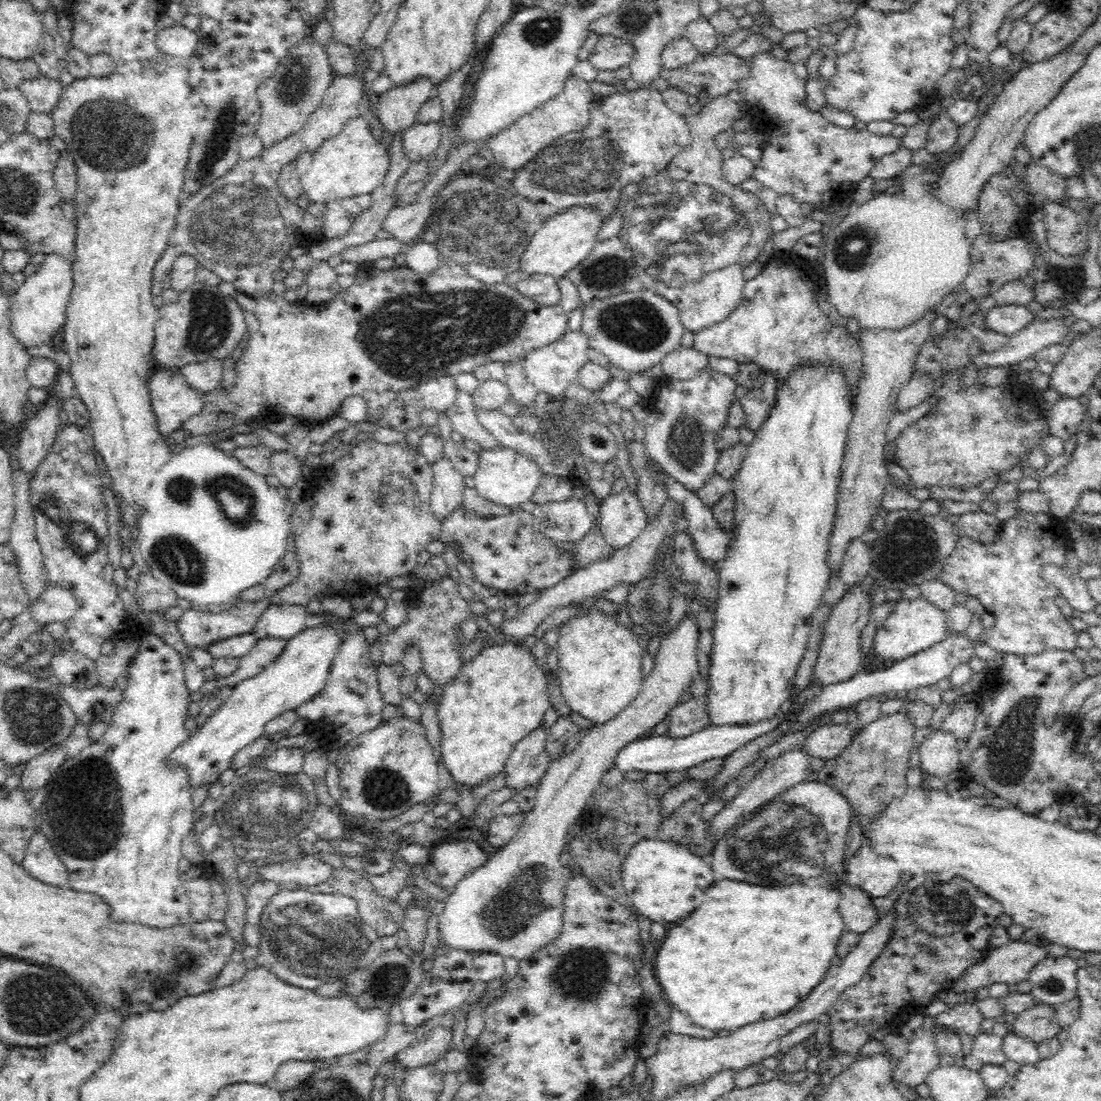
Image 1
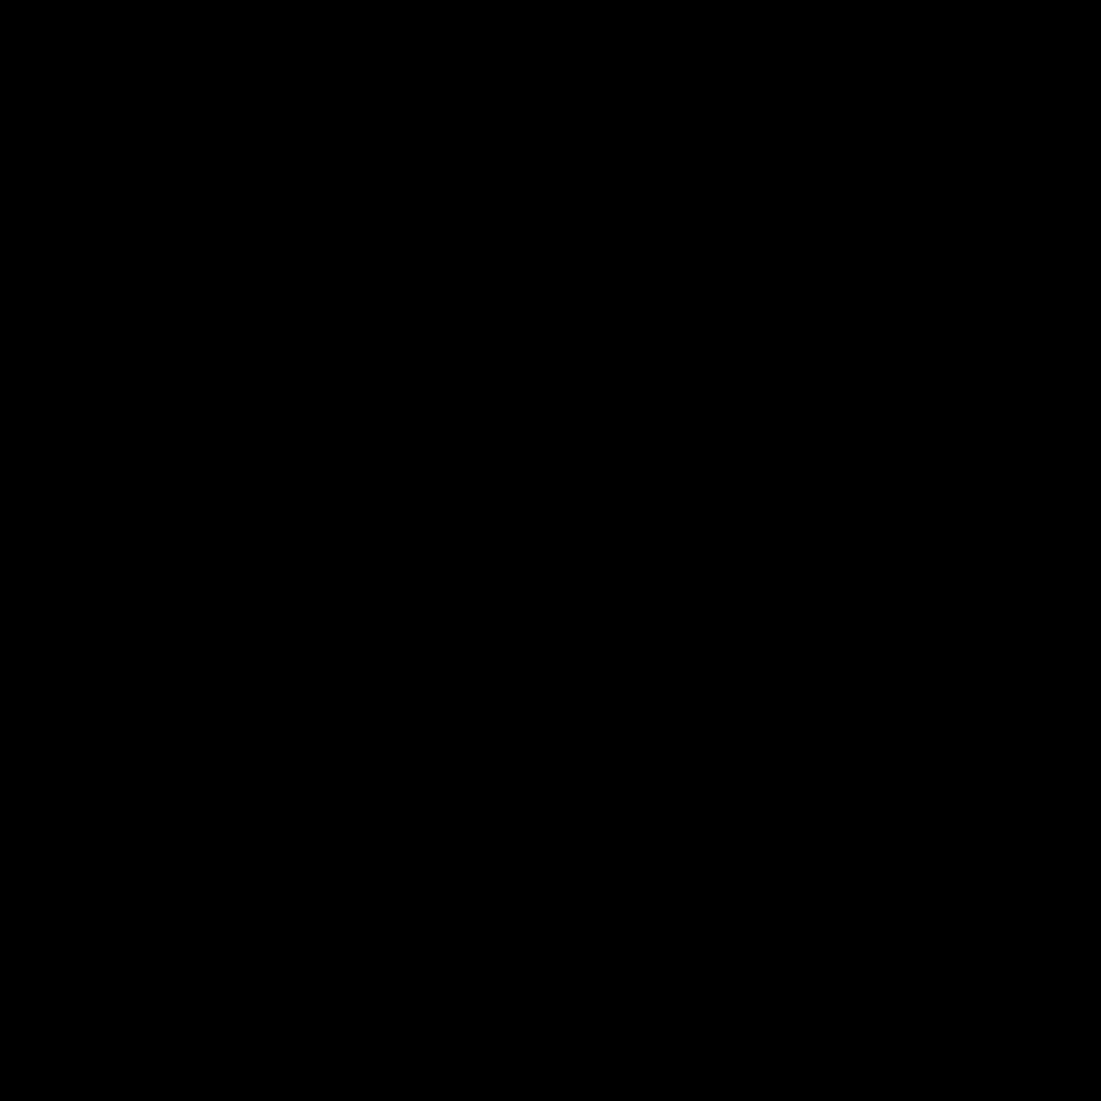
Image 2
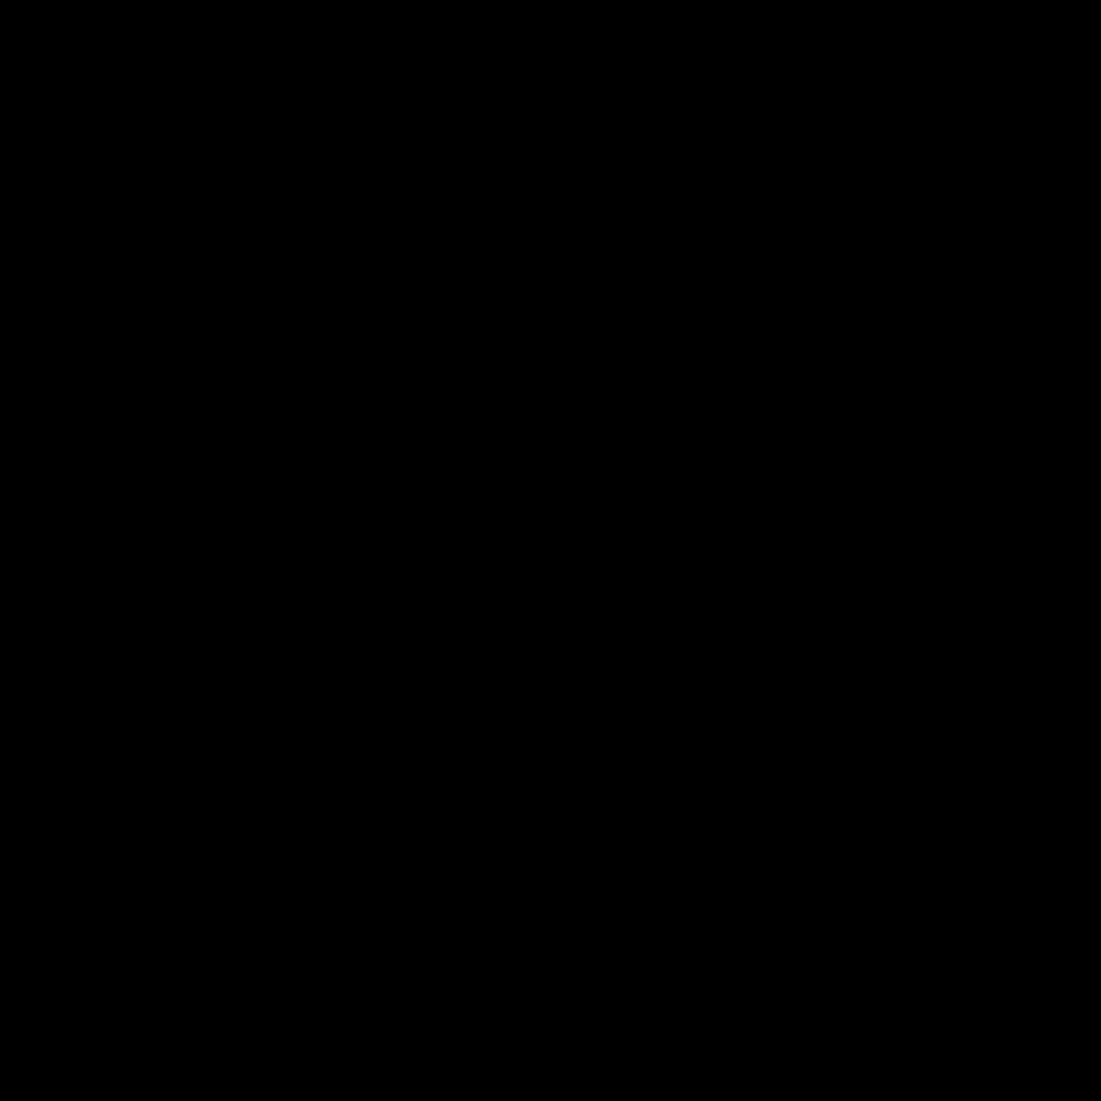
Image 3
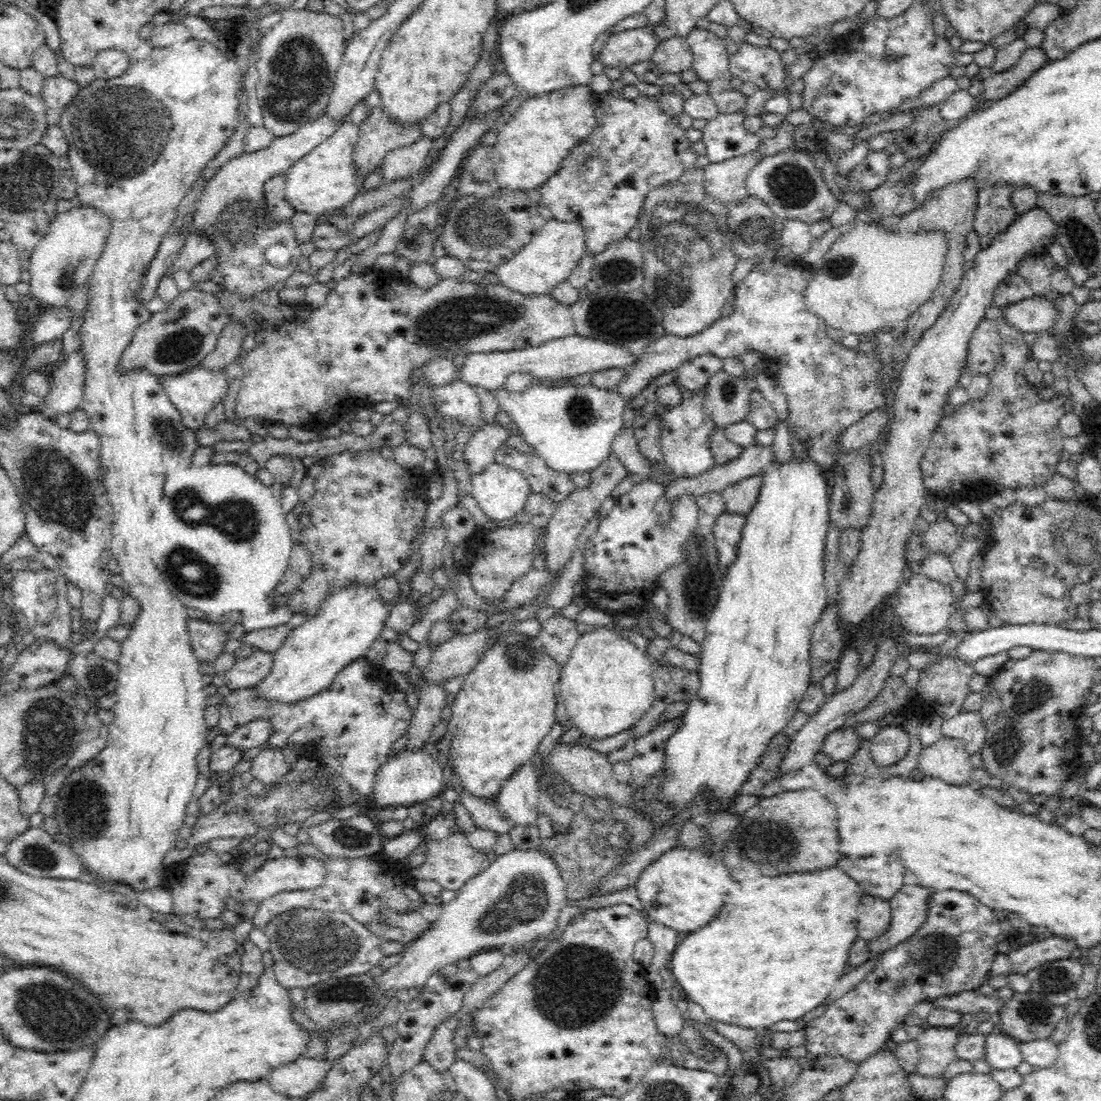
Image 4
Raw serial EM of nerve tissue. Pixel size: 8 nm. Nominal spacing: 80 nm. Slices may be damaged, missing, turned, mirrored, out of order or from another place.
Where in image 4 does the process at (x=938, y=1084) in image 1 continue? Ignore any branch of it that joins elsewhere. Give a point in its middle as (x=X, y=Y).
(x=973, y=1094)

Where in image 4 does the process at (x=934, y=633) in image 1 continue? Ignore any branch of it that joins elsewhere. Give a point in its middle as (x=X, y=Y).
(x=924, y=607)

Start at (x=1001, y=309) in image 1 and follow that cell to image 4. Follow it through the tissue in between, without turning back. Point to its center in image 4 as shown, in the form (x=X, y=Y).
(x=1036, y=315)

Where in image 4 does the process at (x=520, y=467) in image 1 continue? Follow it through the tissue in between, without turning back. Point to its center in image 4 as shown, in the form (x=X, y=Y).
(x=502, y=492)

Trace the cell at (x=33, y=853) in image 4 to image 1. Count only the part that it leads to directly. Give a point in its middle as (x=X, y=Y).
(x=41, y=862)

